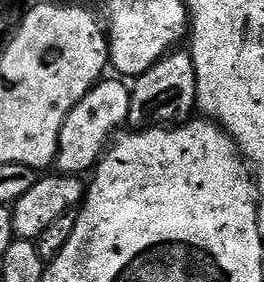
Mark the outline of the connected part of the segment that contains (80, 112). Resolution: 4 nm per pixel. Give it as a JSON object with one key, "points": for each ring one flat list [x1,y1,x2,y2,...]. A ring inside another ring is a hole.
{"points":[[100,79,90,91,69,111,59,136,59,150,54,168,63,175,90,174,103,159,119,128,131,120,131,85,126,80,107,81],[115,133,115,134,114,134],[112,136,112,137,111,137]]}

